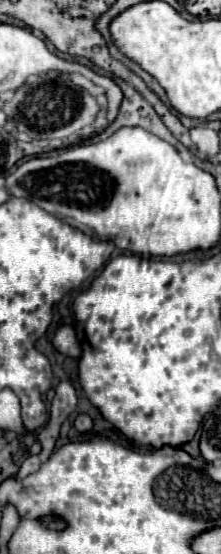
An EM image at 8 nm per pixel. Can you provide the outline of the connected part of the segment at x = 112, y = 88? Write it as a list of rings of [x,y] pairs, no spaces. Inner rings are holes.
[[[95,73],[95,85],[101,85],[107,89],[107,99],[109,99],[109,121],[113,121],[119,113],[119,107],[121,107],[121,101],[123,101],[123,91],[119,89],[119,85],[109,79],[109,77],[103,77],[99,73]]]

